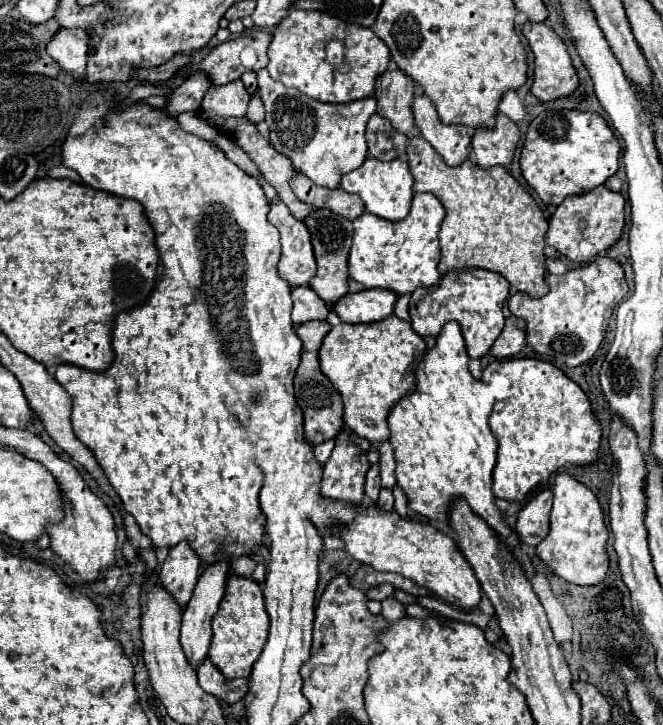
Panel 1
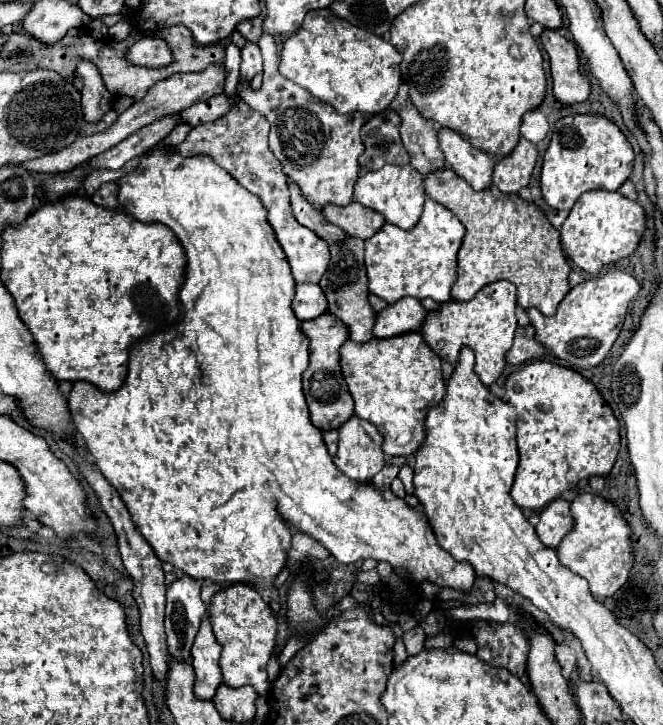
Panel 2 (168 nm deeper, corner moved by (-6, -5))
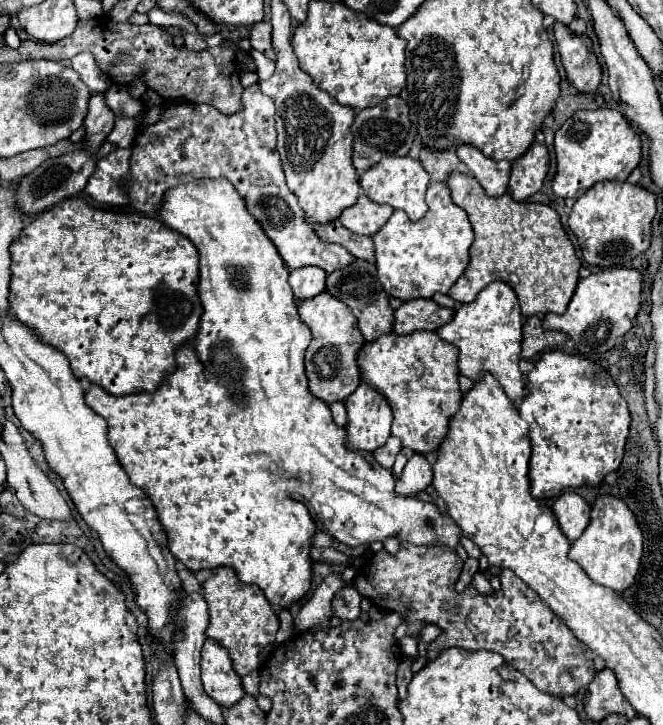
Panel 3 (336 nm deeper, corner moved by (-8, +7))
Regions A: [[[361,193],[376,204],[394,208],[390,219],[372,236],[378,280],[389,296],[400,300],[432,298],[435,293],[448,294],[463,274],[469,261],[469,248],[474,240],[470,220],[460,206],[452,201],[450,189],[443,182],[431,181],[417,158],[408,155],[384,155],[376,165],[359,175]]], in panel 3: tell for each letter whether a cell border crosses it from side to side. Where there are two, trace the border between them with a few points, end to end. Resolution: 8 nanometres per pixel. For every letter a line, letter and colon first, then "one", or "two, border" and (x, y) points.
A: two, border (431, 181), (424, 194), (427, 209), (423, 216), (411, 220), (401, 209), (395, 209)

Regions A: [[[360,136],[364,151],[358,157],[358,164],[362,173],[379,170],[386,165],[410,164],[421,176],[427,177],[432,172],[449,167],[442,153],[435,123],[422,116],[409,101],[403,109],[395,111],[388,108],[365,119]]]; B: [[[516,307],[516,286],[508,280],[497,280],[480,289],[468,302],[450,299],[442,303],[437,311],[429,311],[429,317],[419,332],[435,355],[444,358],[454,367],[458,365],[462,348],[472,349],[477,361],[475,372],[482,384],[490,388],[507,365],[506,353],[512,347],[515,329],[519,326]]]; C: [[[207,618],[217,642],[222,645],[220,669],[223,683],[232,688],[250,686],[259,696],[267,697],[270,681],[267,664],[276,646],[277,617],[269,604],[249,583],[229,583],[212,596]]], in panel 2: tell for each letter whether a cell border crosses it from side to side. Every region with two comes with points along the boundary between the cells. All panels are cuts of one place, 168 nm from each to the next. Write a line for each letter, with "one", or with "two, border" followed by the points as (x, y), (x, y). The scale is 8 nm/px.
A: two, border (397, 111), (400, 119), (398, 131), (402, 145), (409, 157), (409, 163)
B: one
C: one

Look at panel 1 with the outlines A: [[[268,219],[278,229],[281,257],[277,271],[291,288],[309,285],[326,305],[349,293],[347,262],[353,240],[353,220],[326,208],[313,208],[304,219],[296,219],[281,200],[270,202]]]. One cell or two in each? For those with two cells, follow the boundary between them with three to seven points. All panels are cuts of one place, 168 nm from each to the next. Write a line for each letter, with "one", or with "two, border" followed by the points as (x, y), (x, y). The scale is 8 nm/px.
A: two, border (300, 220), (309, 233), (312, 254), (316, 263), (316, 270), (309, 280), (309, 284)

